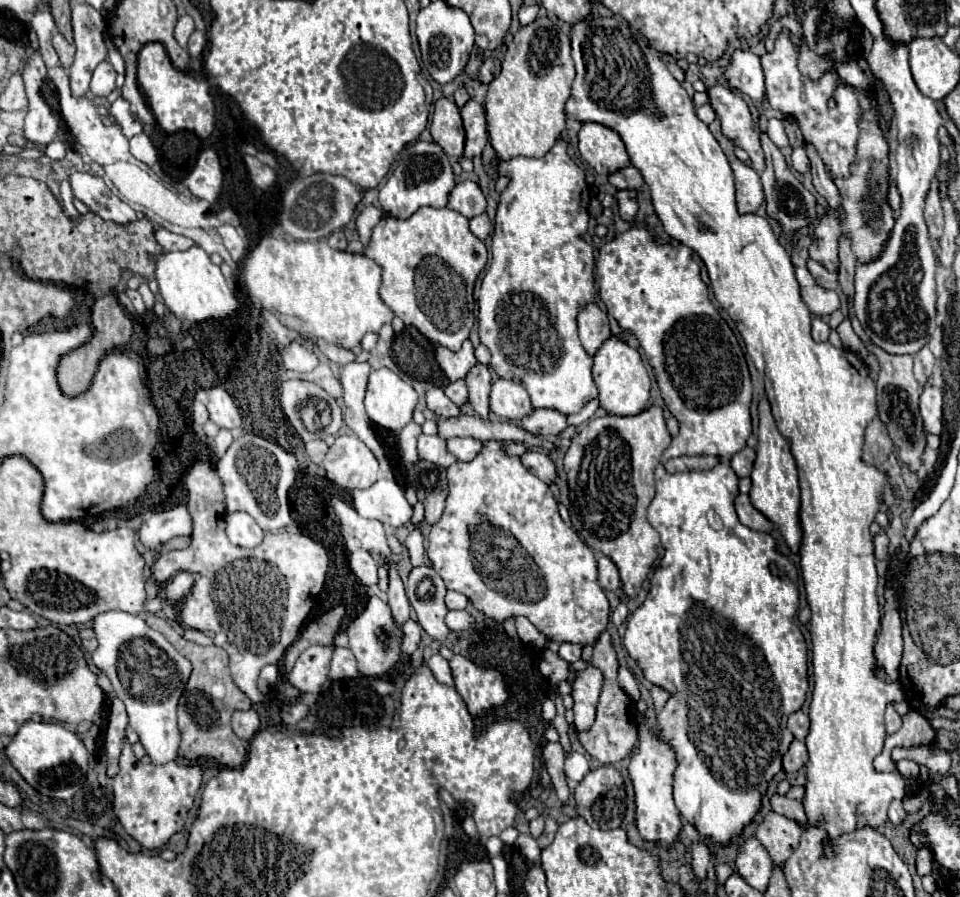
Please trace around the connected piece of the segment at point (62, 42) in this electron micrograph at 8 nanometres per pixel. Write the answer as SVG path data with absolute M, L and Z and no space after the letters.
M54 34L54 40L52 40L52 42L54 42L54 48L56 48L58 56L60 56L60 64L62 64L66 70L70 70L70 66L72 66L72 62L74 62L74 54L76 54L74 44L68 44L62 34Z

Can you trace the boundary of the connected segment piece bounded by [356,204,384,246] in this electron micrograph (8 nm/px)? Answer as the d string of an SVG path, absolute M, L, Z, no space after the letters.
M374 204L364 206L364 210L358 214L358 218L356 218L356 230L358 230L358 234L360 234L360 242L362 242L364 246L370 244L372 228L380 222L382 216L384 216L382 208L378 208L378 206L374 206Z

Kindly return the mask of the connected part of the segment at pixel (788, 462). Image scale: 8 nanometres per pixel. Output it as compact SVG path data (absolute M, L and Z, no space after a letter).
M766 396L760 398L758 404L758 446L756 446L756 462L752 470L752 490L750 500L756 510L760 510L764 516L768 516L778 530L782 532L784 540L792 548L792 552L798 552L800 548L800 524L798 524L798 508L800 508L800 488L798 488L798 468L796 460L792 456L788 440L782 436L782 432L776 426L776 420L770 412L770 402Z

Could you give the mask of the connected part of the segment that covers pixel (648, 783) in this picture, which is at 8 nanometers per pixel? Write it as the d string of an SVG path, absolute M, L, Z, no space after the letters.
M640 724L640 742L638 742L638 754L632 756L630 762L630 778L636 792L636 826L640 830L640 836L644 840L660 840L660 842L672 842L682 824L680 814L672 800L672 772L676 766L674 750L662 742L658 736L652 736L644 724Z

